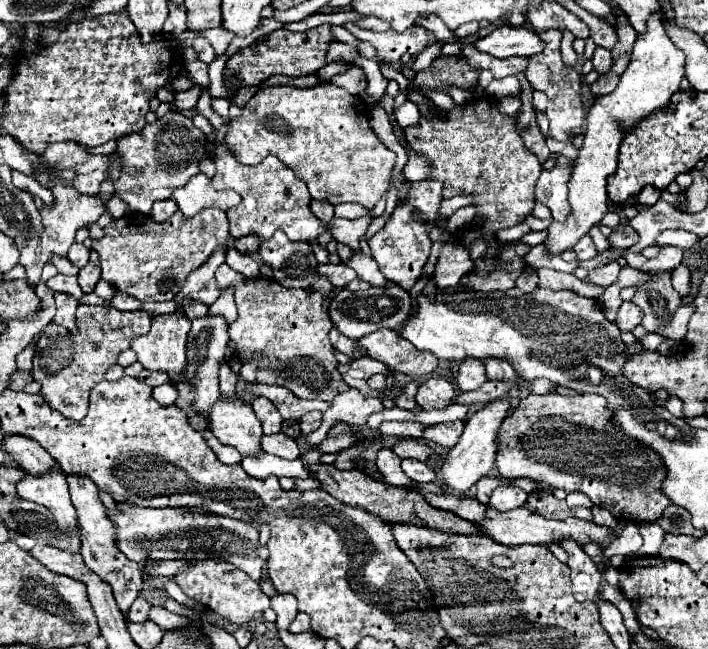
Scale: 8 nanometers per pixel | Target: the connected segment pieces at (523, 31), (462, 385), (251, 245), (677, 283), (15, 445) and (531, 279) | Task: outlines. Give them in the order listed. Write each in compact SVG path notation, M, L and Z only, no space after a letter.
M498 27L490 35L476 39L474 47L482 53L490 53L494 57L512 57L512 55L534 55L544 49L544 41L528 27Z
M464 361L458 369L456 377L456 387L460 391L476 391L486 383L486 371L484 371L484 361Z
M252 235L242 237L242 239L236 239L236 241L234 241L234 247L236 247L242 255L250 255L250 253L258 251L258 245L260 245L258 237L252 237Z
M684 263L672 271L672 285L680 293L680 297L686 297L690 293L690 271Z
M4 437L4 451L12 455L12 459L30 475L44 475L46 471L54 469L58 461L44 451L36 441L28 441L24 437Z
M534 269L524 271L524 273L518 277L516 287L518 287L520 291L524 291L524 293L532 293L532 291L538 287L538 275L536 275L536 271L534 271Z

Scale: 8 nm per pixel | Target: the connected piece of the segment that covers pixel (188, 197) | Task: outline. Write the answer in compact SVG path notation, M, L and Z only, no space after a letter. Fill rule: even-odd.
M204 173L194 175L184 187L176 189L172 197L178 203L184 217L194 217L202 209L210 207L228 211L230 207L236 207L242 201L242 197L236 191L216 191Z

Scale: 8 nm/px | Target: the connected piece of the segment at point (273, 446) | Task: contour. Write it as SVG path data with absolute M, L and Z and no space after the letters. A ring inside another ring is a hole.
M276 433L276 435L268 435L264 437L264 445L262 449L266 453L272 453L272 455L278 455L282 459L298 459L300 457L300 449L298 449L298 443L294 437L288 437L286 433Z

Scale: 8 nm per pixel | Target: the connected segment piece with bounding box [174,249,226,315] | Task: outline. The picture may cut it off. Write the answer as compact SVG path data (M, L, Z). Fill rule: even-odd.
M216 249L216 253L212 253L212 257L210 257L204 265L200 265L198 269L194 269L194 271L186 277L182 289L180 289L180 291L176 293L176 297L174 297L174 301L178 303L178 309L176 309L178 315L184 315L182 301L184 301L186 297L188 297L188 299L194 299L194 301L200 299L204 305L212 305L212 303L218 299L220 291L218 291L214 273L216 273L218 265L224 263L224 259L226 259L226 251L224 251L224 249Z

